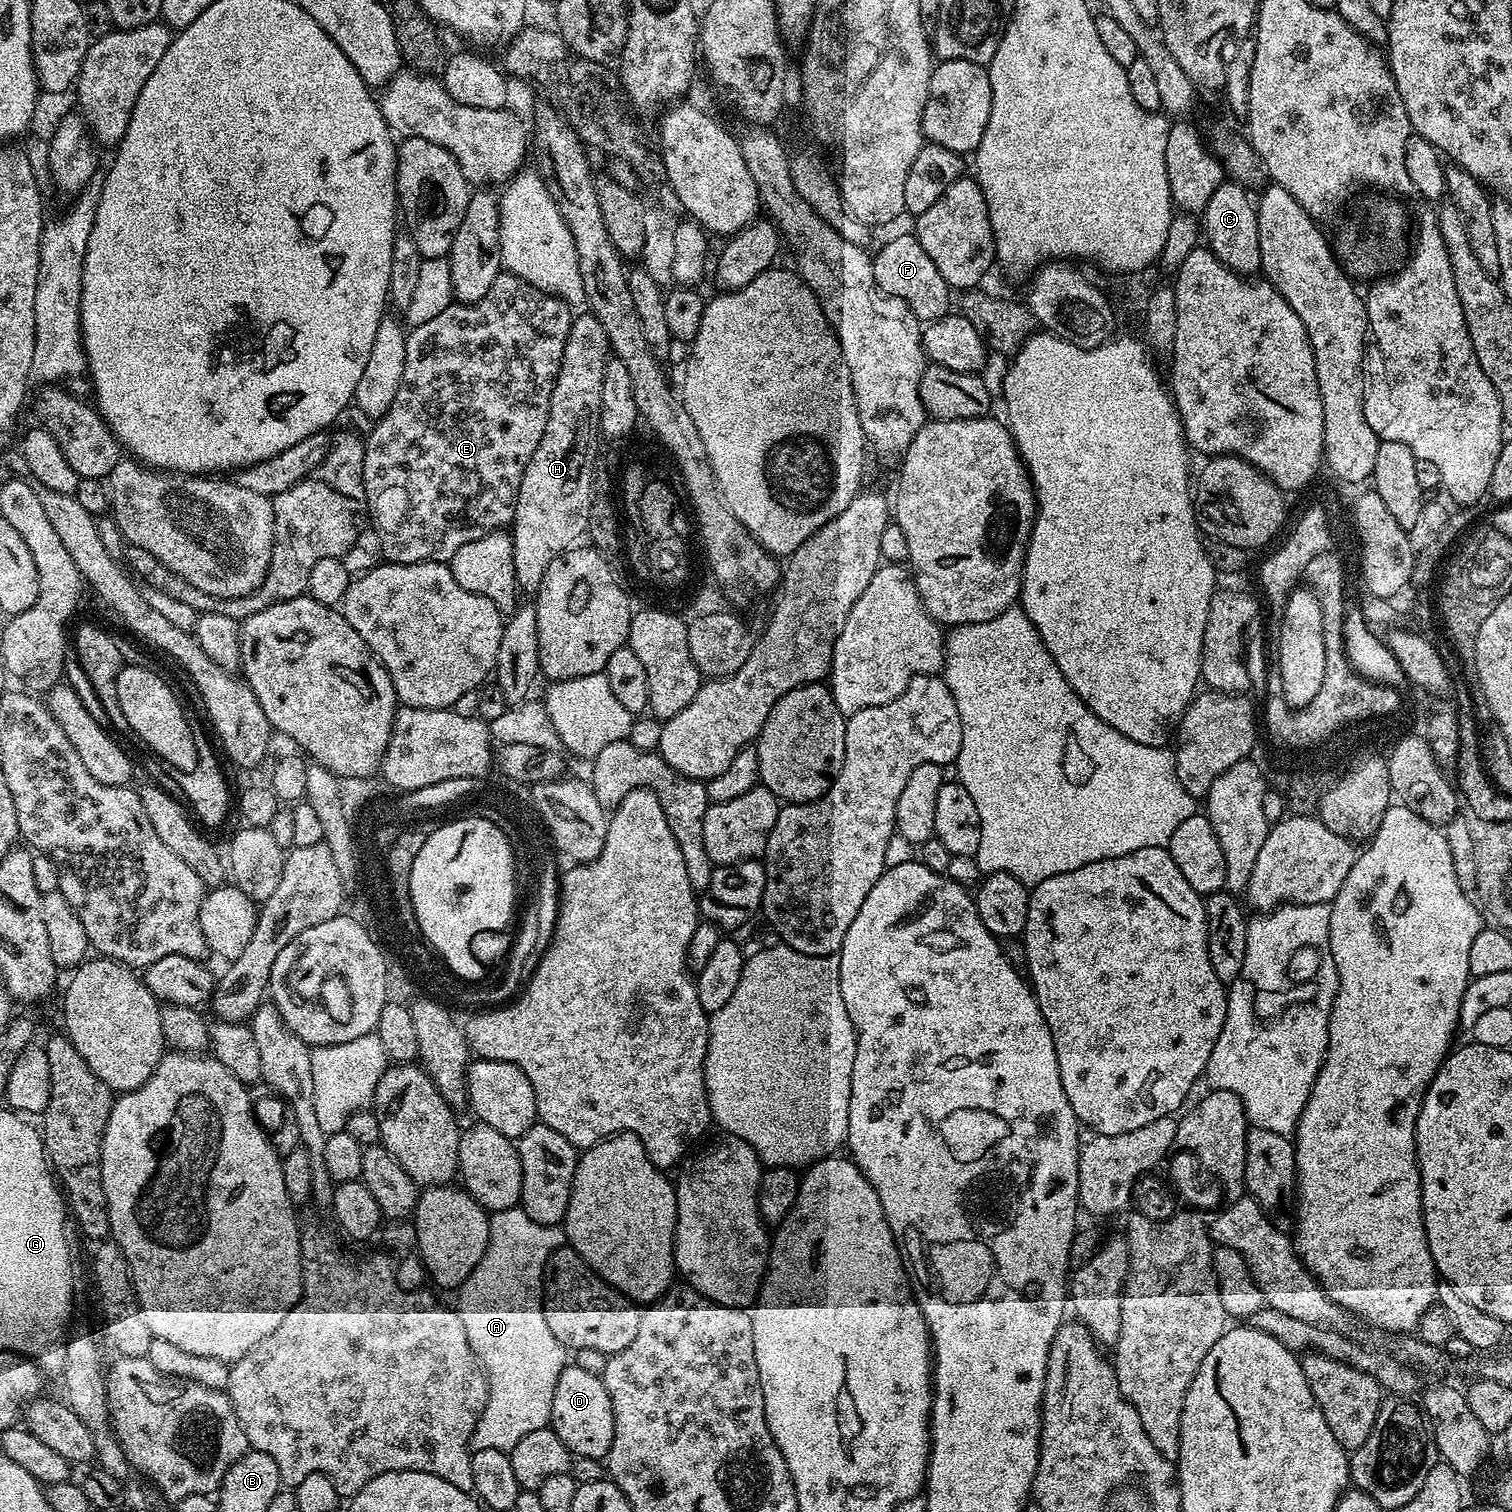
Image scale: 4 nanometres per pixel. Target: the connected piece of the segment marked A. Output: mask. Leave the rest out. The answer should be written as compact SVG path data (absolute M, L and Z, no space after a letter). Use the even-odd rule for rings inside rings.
M519 1206L491 1213L488 1217L486 1250L478 1266L474 1266L458 1289L458 1311L466 1330L466 1342L488 1375L488 1401L472 1435L475 1450L489 1448L508 1452L521 1438L526 1438L526 1434L549 1427L554 1386L558 1386L558 1374L562 1374L569 1363L570 1352L554 1334L550 1334L544 1313L544 1267L552 1251L561 1247L565 1240L563 1227L534 1222L534 1218Z

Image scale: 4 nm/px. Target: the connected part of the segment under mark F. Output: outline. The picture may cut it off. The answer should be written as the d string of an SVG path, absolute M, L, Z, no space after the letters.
M915 234L908 236L896 236L888 240L872 256L872 269L874 270L874 282L880 287L881 293L894 298L902 298L910 310L914 310L916 317L922 322L941 320L949 315L948 295L950 289L947 282L938 274L938 266L930 259L930 254L922 248L922 242L918 242Z

